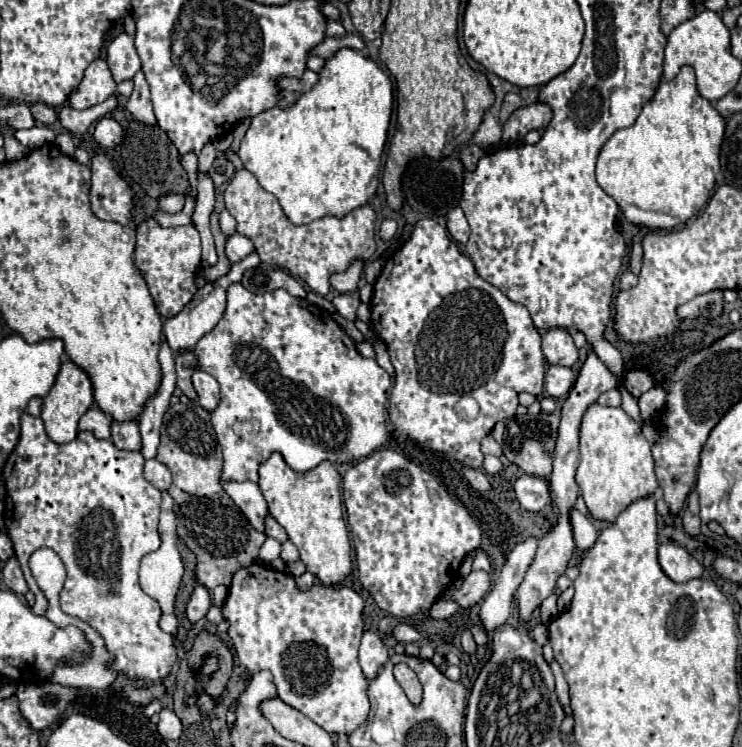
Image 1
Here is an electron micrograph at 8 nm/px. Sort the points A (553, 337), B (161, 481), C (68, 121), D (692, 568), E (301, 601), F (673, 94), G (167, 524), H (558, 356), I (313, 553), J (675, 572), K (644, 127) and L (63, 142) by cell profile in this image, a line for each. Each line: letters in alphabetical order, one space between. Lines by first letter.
A H
B
C
D J
E
F K
G
I
L

